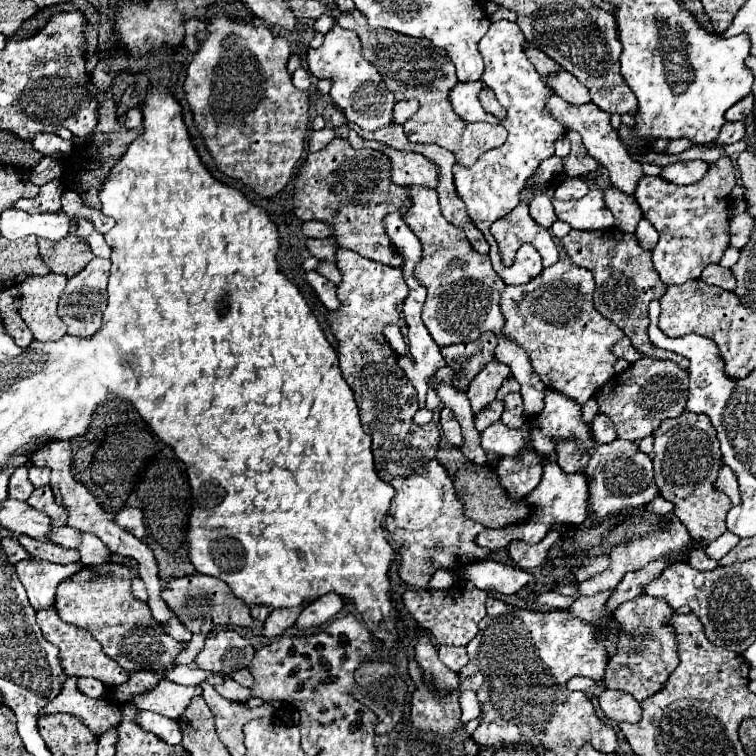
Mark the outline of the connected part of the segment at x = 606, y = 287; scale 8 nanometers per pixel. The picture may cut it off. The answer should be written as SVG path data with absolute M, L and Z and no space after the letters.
M603 228L603 230L571 230L561 240L567 256L577 264L593 272L595 278L595 292L593 292L593 306L599 314L603 314L607 320L617 324L623 334L633 342L633 348L641 350L643 356L651 356L655 360L671 360L683 370L689 366L687 358L681 358L679 354L671 354L667 350L661 350L653 346L647 338L647 304L653 298L661 298L667 290L667 286L657 278L657 270L653 270L651 252L641 250L637 246L635 234L625 234L617 228Z

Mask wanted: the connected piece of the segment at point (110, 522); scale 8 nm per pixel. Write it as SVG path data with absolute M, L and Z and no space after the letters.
M51 440L47 444L43 444L39 450L27 454L29 458L29 464L31 466L45 466L51 470L51 490L55 494L55 500L57 504L61 504L67 514L69 514L69 520L67 524L79 532L89 532L89 534L95 534L111 552L115 554L121 554L121 556L129 556L129 558L135 558L139 562L139 570L141 570L141 580L145 582L147 590L149 590L149 608L151 608L151 614L157 622L161 622L165 634L169 634L171 638L175 638L179 644L187 644L191 642L191 634L181 626L177 624L177 618L173 618L171 610L165 606L165 602L161 602L161 580L157 576L157 562L155 562L155 556L151 552L151 548L147 544L143 544L139 538L135 538L133 534L129 534L127 530L121 530L121 526L115 524L115 514L111 512L105 512L101 510L101 506L97 504L95 496L83 486L79 484L73 474L71 474L71 445L67 440Z

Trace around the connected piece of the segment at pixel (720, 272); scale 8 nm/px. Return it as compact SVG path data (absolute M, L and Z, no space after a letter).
M719 264L707 266L707 268L703 270L703 274L701 274L701 280L707 282L707 284L713 284L713 286L719 286L719 288L723 288L723 290L729 290L729 292L731 292L733 286L737 284L735 278L733 278L733 274L731 274L731 270L721 268Z

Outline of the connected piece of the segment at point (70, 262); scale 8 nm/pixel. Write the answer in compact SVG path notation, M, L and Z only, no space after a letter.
M65 236L57 242L38 237L37 243L39 254L51 272L65 274L67 278L79 274L95 258L89 244L77 236Z

